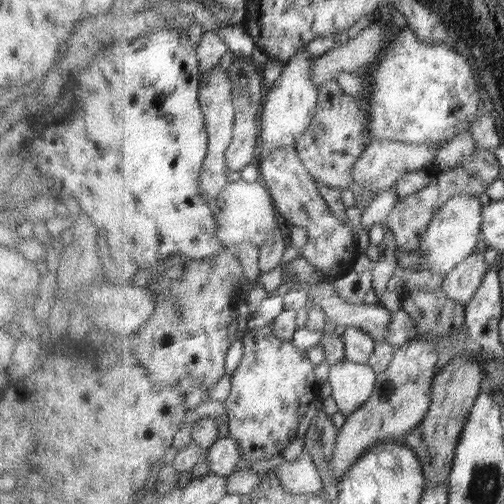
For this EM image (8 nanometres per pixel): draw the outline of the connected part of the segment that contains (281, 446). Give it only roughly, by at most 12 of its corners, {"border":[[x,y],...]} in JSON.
{"border":[[267,325],[242,340],[229,436],[281,456],[319,398],[307,354]]}

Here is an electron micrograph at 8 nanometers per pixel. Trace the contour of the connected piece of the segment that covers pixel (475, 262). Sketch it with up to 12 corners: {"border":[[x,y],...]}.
{"border":[[473,253],[443,278],[443,291],[471,302],[491,265]]}

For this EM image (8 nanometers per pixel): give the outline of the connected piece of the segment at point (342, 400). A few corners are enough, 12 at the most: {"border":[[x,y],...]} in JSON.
{"border":[[346,358],[327,381],[343,416],[371,399],[377,371]]}

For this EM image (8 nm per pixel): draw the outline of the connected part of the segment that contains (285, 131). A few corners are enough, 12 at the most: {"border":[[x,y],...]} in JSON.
{"border":[[301,50],[261,112],[262,155],[296,146],[320,97]]}

